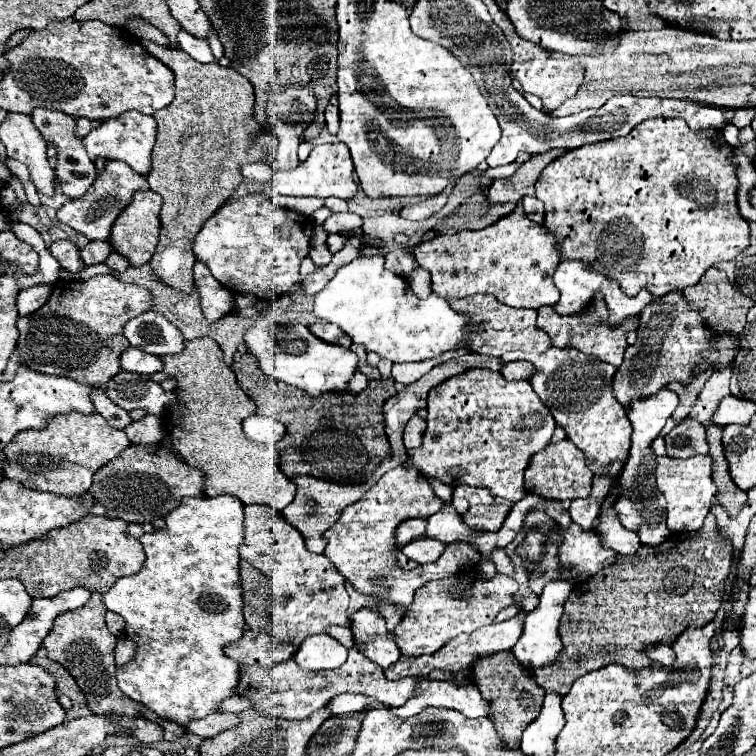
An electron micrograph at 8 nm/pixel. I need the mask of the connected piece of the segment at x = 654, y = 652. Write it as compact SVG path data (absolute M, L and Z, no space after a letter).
M662 644L662 646L652 646L646 650L648 658L652 658L656 664L662 664L662 666L672 666L674 660L676 660L676 654L670 646Z

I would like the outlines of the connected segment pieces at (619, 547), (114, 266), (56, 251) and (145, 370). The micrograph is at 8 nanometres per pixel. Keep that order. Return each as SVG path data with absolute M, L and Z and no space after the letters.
M614 506L606 510L606 514L600 514L600 524L596 526L596 530L602 536L604 546L628 556L628 554L636 554L636 550L640 548L640 540L634 538L634 534L630 530L626 530L624 526L620 526Z
M112 252L108 258L106 258L106 262L104 262L116 276L118 274L122 274L126 268L128 268L128 260L124 258L124 256L120 256L120 254L116 254L116 252Z
M56 240L56 242L52 242L52 246L48 250L60 262L60 266L64 270L80 272L84 268L84 264L80 262L80 256L78 256L78 248L70 240Z
M128 348L128 350L124 350L124 354L120 354L120 368L128 370L128 372L150 376L150 374L156 374L158 370L162 370L162 360L158 356L146 354L142 350Z

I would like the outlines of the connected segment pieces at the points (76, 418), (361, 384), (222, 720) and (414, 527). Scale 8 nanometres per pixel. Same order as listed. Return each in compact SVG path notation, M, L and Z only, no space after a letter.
M68 412L48 418L42 430L18 432L12 442L2 450L2 470L6 478L18 480L20 484L54 492L54 494L80 494L92 484L92 476L106 462L120 456L130 446L124 430L108 426L100 414Z
M354 372L354 376L352 376L350 382L348 382L348 392L358 394L358 392L362 392L366 386L368 386L368 378L366 378L362 372Z
M208 714L206 718L200 720L192 720L186 724L186 732L202 736L202 738L212 738L224 730L228 730L228 726L236 726L236 722L240 722L238 714Z
M408 520L408 522L402 522L398 528L396 528L396 536L394 536L394 542L396 546L404 546L408 542L412 542L414 538L420 538L424 536L424 530L426 530L426 522L424 520Z

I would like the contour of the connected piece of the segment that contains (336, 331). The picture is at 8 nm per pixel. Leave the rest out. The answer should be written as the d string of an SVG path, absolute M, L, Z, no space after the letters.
M312 324L310 332L328 344L336 344L336 346L344 346L344 348L350 348L350 344L352 344L352 338L348 334L344 334L336 324Z

